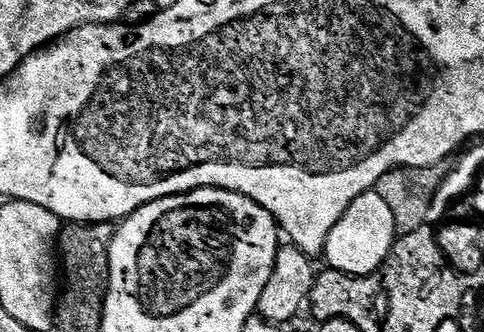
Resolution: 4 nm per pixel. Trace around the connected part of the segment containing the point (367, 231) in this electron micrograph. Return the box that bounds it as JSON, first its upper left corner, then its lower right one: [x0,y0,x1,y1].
[323,190,396,275]

